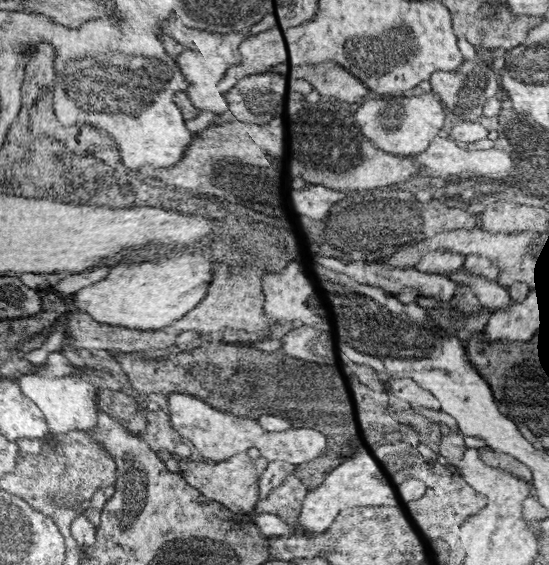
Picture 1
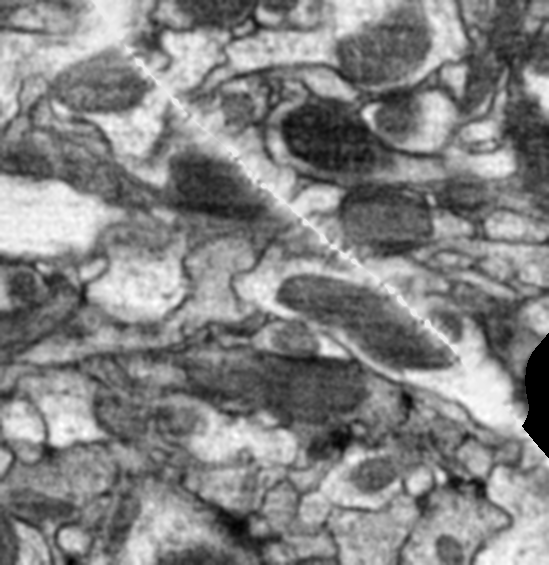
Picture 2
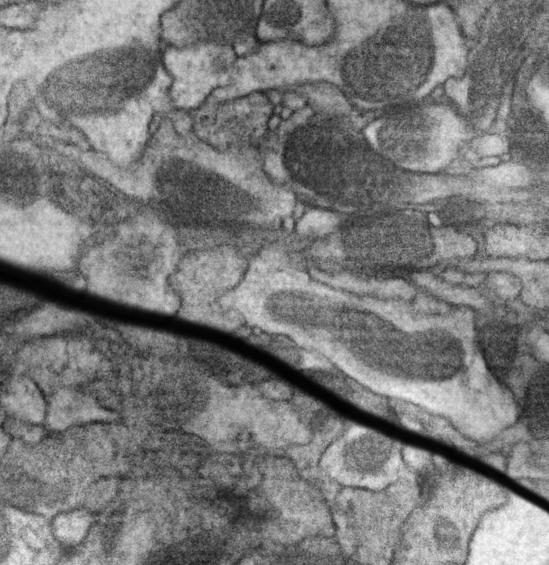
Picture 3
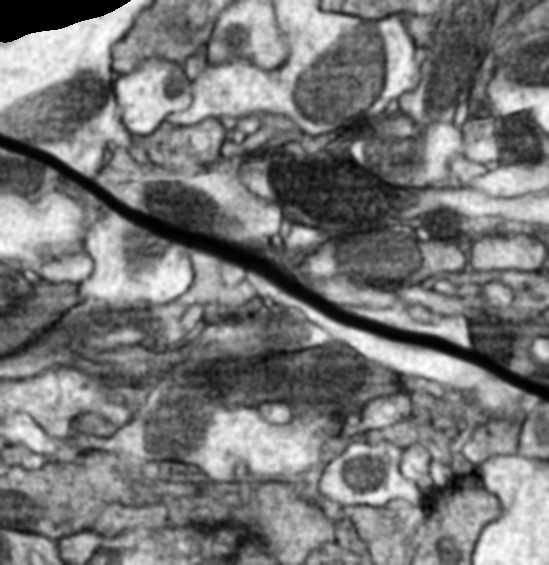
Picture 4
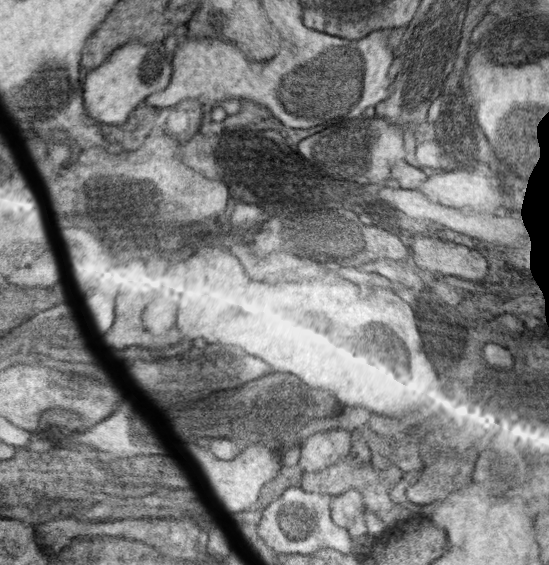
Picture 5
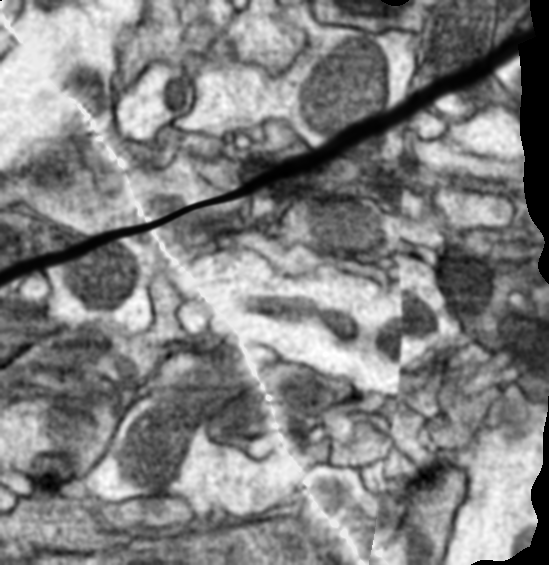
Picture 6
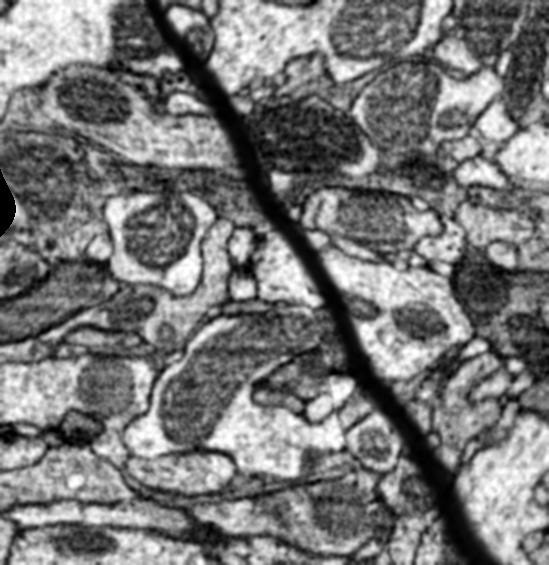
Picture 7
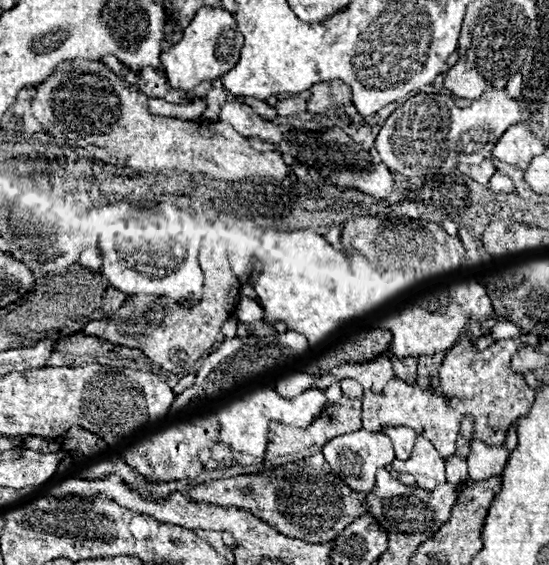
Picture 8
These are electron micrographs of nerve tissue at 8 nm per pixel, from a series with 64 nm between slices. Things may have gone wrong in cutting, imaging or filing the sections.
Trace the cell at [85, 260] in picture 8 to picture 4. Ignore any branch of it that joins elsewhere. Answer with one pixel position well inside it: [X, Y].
[76, 269]

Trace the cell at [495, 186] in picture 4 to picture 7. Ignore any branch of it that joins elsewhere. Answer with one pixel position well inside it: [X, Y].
[537, 153]

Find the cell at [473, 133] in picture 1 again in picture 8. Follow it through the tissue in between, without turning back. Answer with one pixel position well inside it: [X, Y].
[518, 146]

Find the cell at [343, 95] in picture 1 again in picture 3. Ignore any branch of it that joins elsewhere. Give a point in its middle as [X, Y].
[326, 96]

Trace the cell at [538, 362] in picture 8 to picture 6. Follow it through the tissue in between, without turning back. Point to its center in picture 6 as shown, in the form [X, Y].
[471, 380]

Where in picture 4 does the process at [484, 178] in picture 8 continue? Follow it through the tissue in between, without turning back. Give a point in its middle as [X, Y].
[461, 166]

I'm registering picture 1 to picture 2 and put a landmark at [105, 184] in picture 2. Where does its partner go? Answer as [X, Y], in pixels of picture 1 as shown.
[114, 196]

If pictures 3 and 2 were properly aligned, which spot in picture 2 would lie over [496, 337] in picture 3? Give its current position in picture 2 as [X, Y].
[496, 312]

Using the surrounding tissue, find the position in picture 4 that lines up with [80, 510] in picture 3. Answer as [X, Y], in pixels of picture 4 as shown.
[83, 532]

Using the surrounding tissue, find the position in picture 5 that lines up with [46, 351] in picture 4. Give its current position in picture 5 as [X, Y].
[11, 351]

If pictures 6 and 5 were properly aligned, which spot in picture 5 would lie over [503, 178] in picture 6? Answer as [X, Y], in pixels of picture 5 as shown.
[478, 234]

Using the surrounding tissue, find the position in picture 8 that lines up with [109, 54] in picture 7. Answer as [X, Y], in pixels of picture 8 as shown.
[106, 55]

